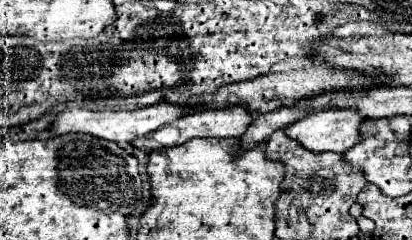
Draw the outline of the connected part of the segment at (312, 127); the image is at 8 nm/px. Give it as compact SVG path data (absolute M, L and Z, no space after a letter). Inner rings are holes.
M321 111L285 129L291 139L315 153L345 153L359 141L361 119L355 111Z

